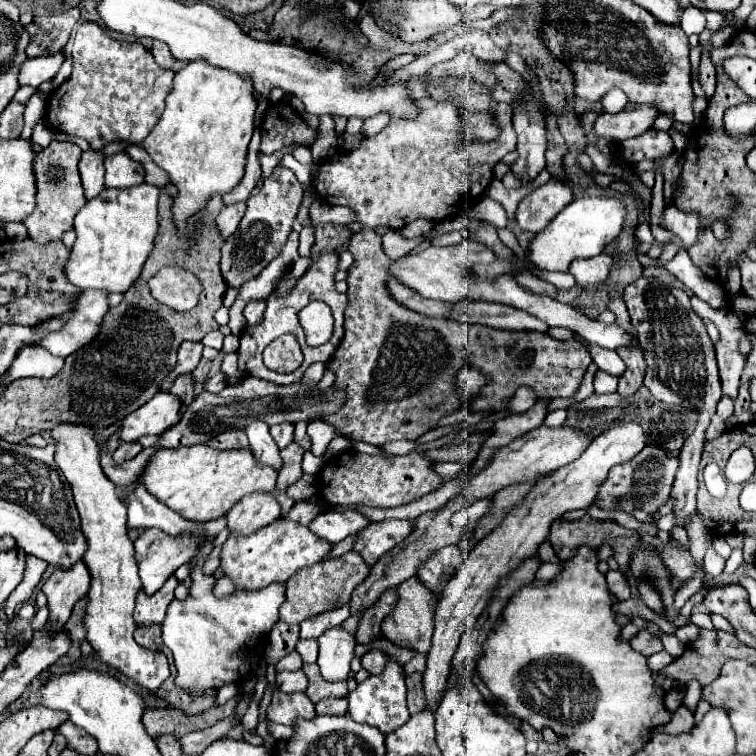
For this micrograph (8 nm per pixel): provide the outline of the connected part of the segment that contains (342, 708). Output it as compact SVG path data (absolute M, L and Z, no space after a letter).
M329 698L315 704L315 712L317 714L345 714L347 710L347 698Z

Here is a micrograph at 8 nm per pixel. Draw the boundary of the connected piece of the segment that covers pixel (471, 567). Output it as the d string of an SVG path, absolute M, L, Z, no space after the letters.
M623 422L619 426L605 430L601 436L597 436L589 444L589 448L575 462L563 468L557 468L555 472L547 474L541 482L537 482L531 488L531 492L525 496L525 500L521 500L521 504L513 508L511 514L505 516L503 524L497 530L493 530L489 536L485 536L469 552L469 556L463 560L453 580L445 584L435 608L433 640L431 640L431 650L427 654L427 670L423 672L423 694L429 710L437 706L439 696L447 690L451 660L457 650L459 638L469 626L475 624L477 616L487 608L493 586L503 576L513 572L523 558L529 558L535 554L539 544L549 536L549 528L553 520L561 518L565 512L591 506L609 470L615 464L629 462L643 448L645 448L645 432L637 422Z

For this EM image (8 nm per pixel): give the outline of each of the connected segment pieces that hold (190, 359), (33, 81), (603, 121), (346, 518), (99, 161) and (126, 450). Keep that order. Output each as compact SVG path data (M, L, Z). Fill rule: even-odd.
M184 341L179 350L177 350L177 364L171 368L169 376L161 382L161 392L169 392L169 388L173 386L175 378L181 374L189 374L191 370L195 370L195 366L201 360L201 344L193 344L192 341ZM199 346L199 348L193 348Z
M59 50L53 56L41 56L41 58L25 60L25 64L21 66L21 72L19 72L19 84L27 84L31 88L37 88L41 82L55 78L63 60L65 60L63 50Z
M627 104L617 114L601 114L593 126L593 134L597 138L605 138L609 142L621 142L627 138L641 136L651 130L655 118L659 116L653 104Z
M329 510L329 512L321 512L319 516L315 516L309 522L309 530L327 542L341 542L343 538L365 528L365 524L369 524L369 520L361 516L359 512Z
M87 150L79 160L79 172L87 200L99 196L105 188L103 186L103 176L105 176L103 160L105 160L103 150Z
M139 442L137 444L119 444L119 448L113 452L113 460L115 460L115 464L121 464L125 460L135 458L141 450L143 450L143 446Z

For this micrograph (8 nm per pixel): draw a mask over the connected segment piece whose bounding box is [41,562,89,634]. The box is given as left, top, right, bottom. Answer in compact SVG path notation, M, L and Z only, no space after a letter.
M83 562L69 568L69 572L55 570L43 584L41 592L47 596L49 624L53 634L61 632L63 624L71 616L75 602L83 598L85 588L89 588L89 572Z

